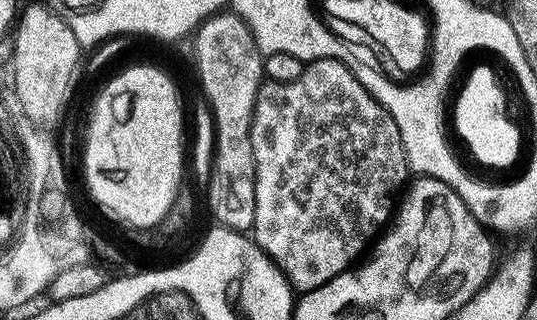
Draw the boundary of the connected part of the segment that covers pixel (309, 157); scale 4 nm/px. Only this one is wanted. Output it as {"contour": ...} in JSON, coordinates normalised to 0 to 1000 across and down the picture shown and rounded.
{"contour":[[[613,181],[575,197],[555,250],[542,256],[497,253],[480,294],[466,422],[477,488],[477,700],[469,741],[492,791],[516,825],[549,909],[575,913],[603,900],[603,888],[626,875],[626,863],[654,841],[691,778],[693,759],[728,703],[730,684],[736,678],[737,634],[767,556],[752,438],[745,425],[745,400],[737,400],[737,375],[730,375],[730,363],[687,294],[685,275],[678,275],[678,263],[670,263],[670,250],[644,203],[633,188]]]}

